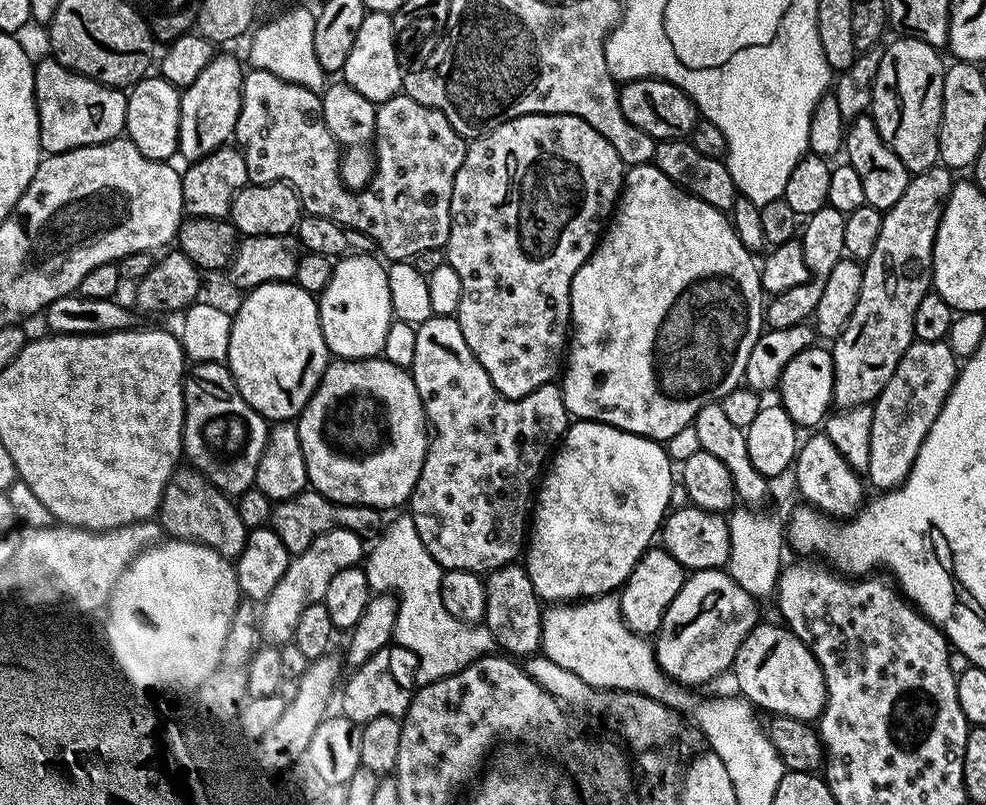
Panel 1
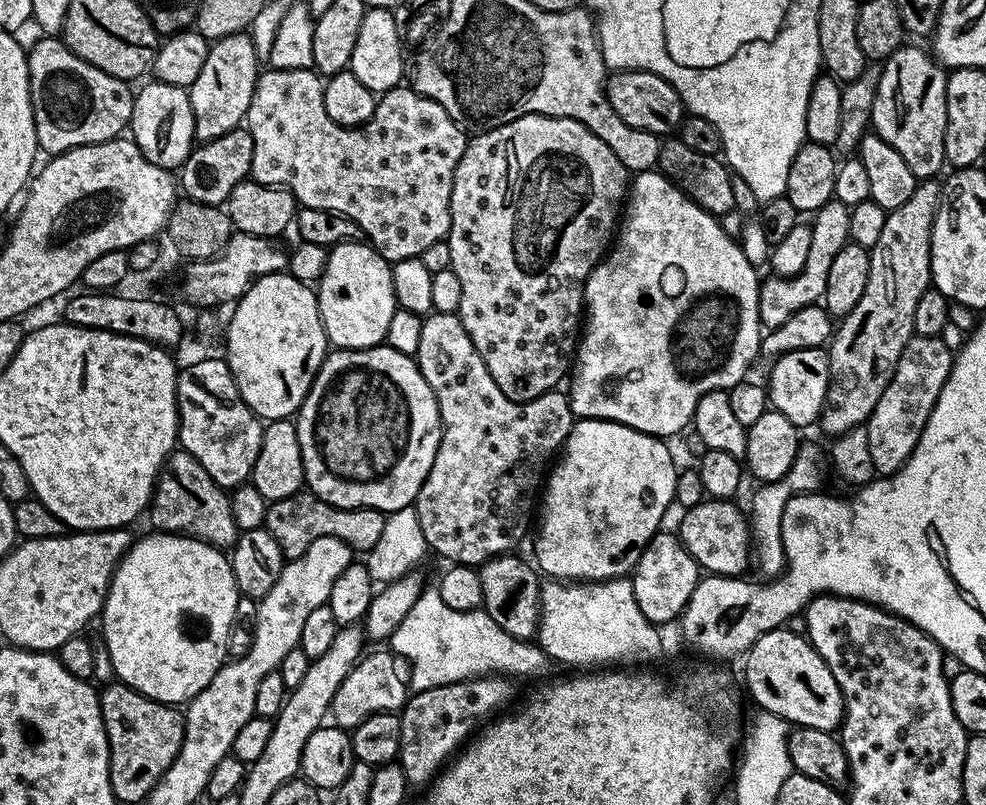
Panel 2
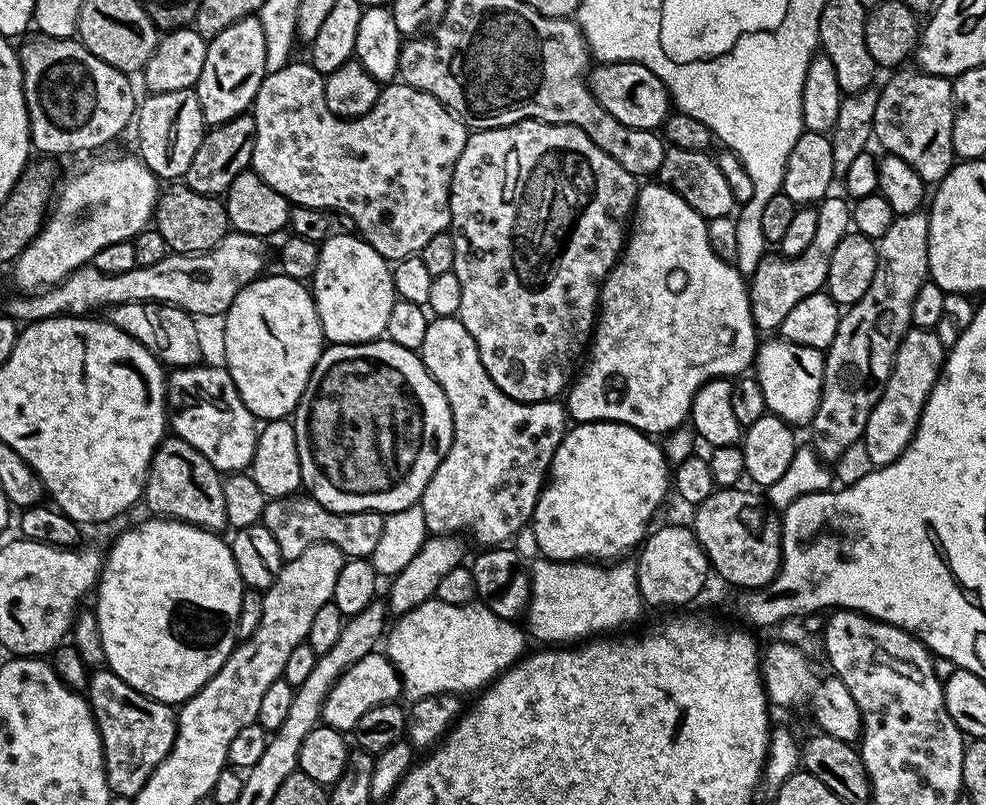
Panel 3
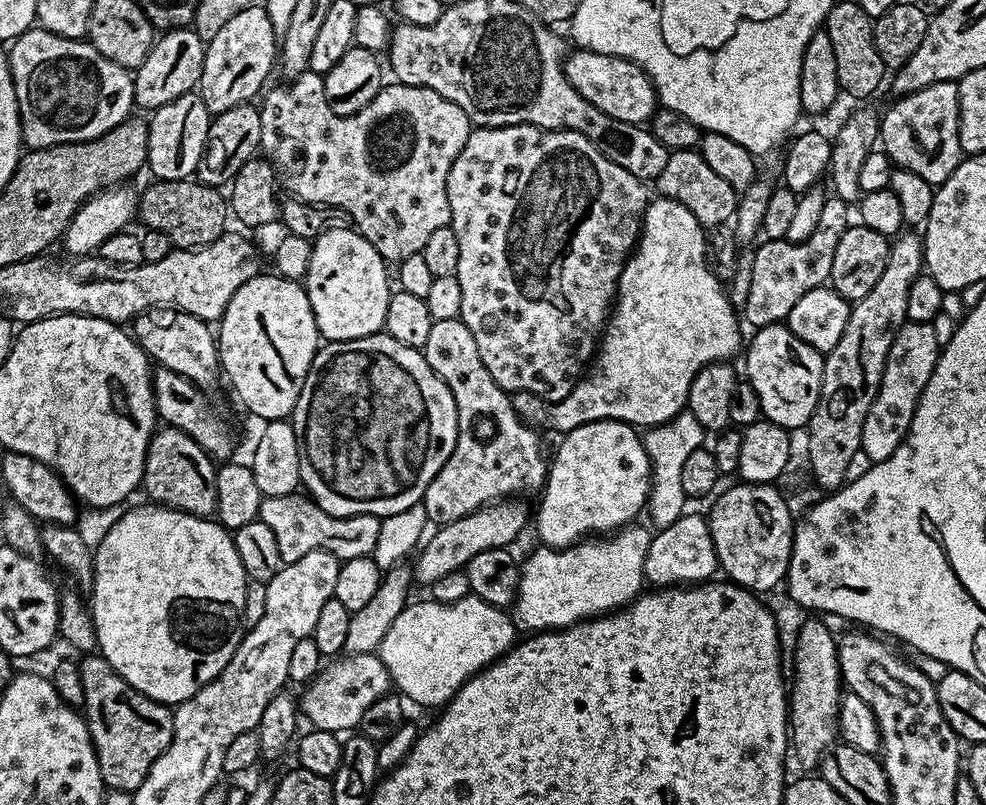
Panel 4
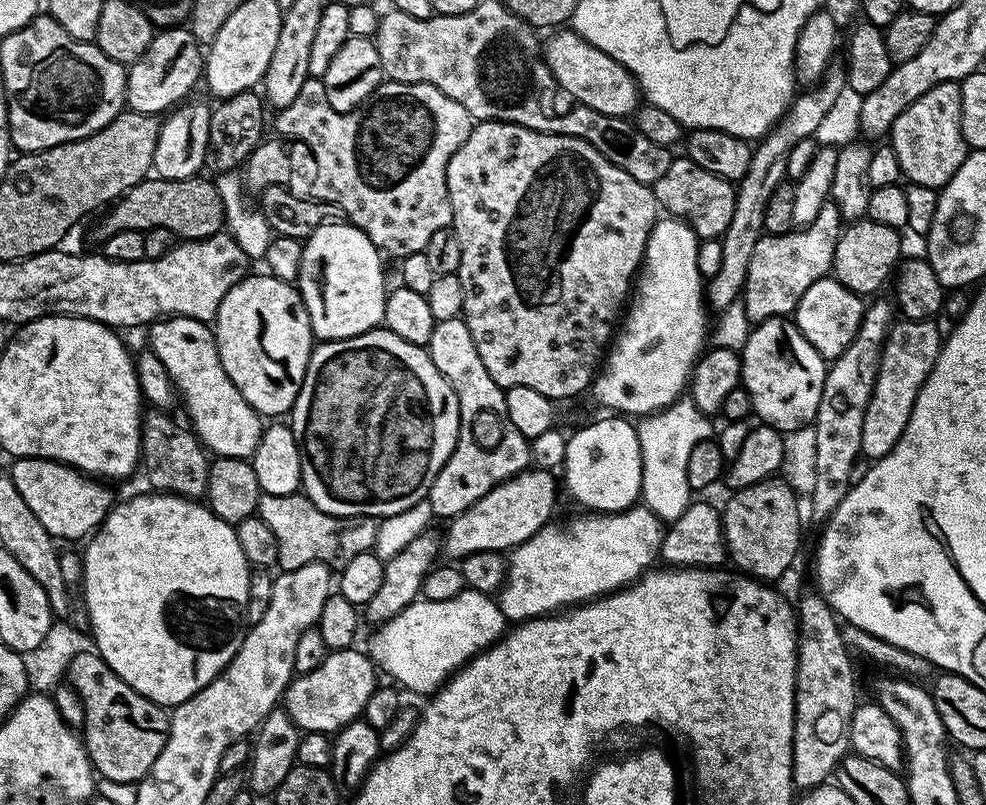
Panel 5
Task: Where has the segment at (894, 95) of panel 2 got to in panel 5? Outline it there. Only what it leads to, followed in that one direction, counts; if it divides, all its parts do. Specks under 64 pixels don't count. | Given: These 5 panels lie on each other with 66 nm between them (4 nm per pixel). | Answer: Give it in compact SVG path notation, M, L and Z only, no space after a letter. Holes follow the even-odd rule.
M955 80L935 84L898 114L890 133L890 146L898 154L898 166L905 181L939 190L954 178L970 151L962 138L961 114L960 85Z

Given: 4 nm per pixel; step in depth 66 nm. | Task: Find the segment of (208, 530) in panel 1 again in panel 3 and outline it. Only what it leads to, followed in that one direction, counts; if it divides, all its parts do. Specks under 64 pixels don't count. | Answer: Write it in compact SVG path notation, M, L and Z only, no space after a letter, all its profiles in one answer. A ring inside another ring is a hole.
M172 434L161 440L156 447L144 483L142 500L145 505L148 503L148 508L152 511L149 513L153 517L181 520L183 524L220 530L220 527L223 529L228 523L223 485L222 473L210 466L210 462L206 462L206 458L202 458L202 454L198 454L190 442Z

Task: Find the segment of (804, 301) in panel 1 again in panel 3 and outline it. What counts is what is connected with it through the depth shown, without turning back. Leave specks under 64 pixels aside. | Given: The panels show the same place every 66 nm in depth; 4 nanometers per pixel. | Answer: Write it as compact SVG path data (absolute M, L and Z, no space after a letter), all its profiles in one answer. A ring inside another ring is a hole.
M829 194L819 201L816 213L818 214L818 230L814 230L814 242L802 250L797 256L781 256L779 254L765 254L758 262L758 268L750 277L748 297L752 321L761 333L779 329L780 324L802 302L802 298L810 298L810 294L821 291L828 283L830 274L830 257L838 242L848 235L852 222L852 209L849 201L843 195Z

